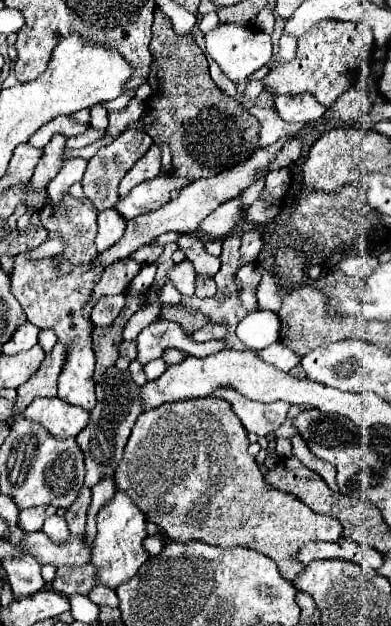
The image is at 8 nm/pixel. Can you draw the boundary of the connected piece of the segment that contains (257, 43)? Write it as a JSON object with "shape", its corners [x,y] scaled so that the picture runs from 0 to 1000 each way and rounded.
{"shape":[[[563,37],[542,50],[527,53],[527,85],[563,104],[573,120],[583,126],[604,129],[634,129],[639,120],[685,101],[696,91],[696,65],[691,56],[665,46],[614,43],[598,37]]]}

